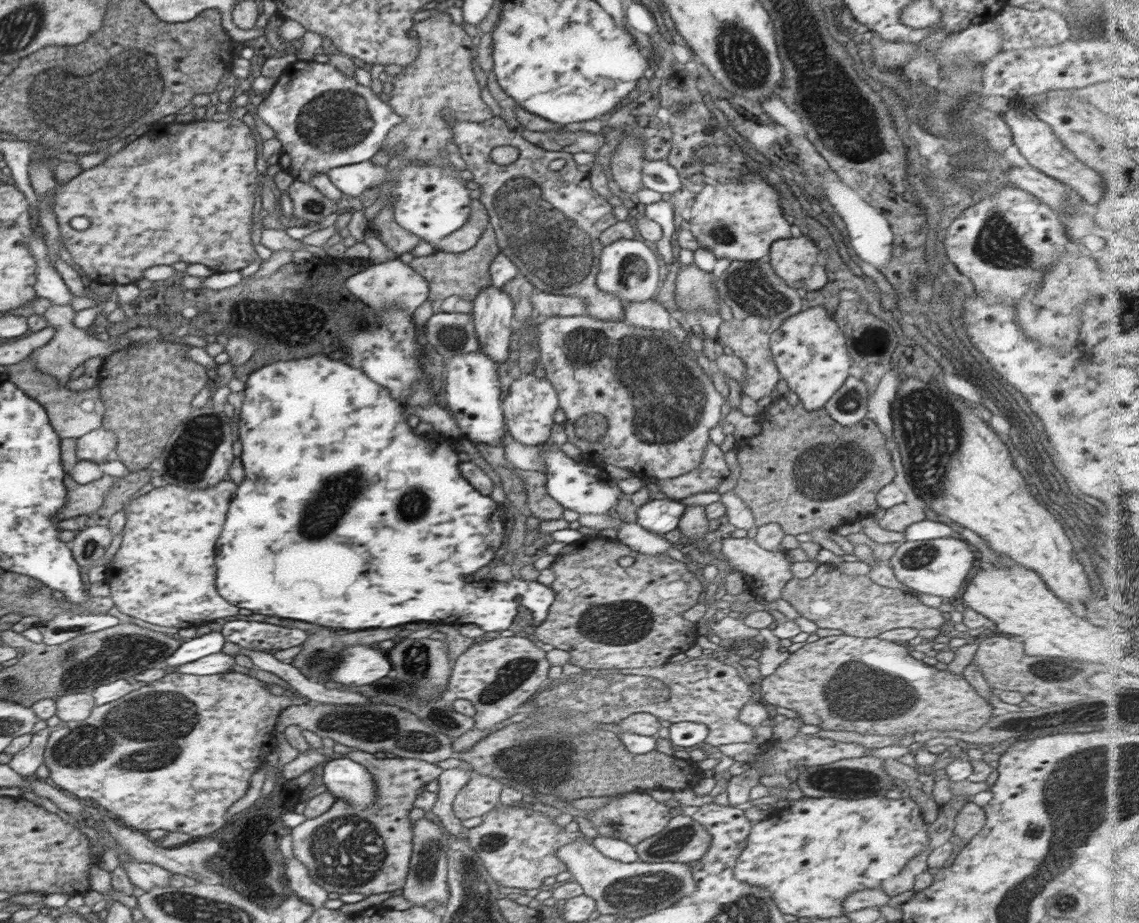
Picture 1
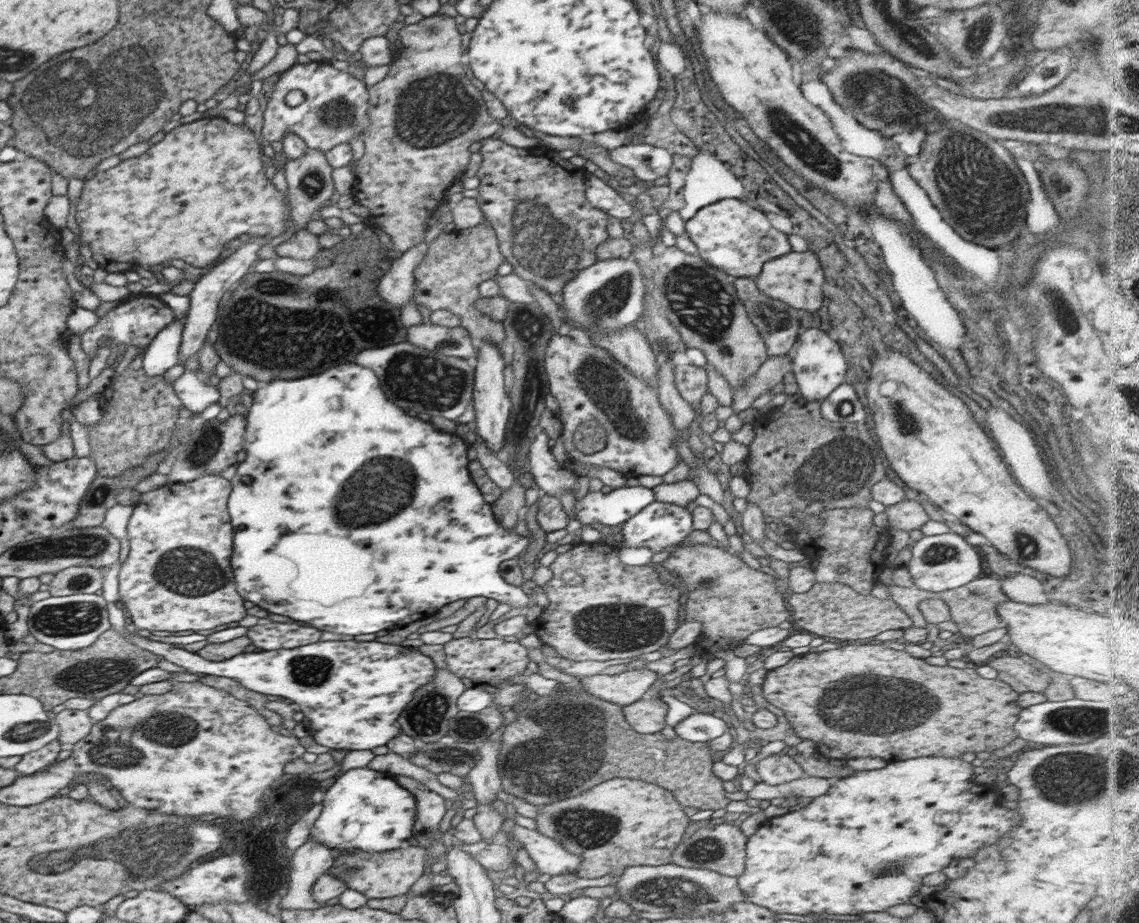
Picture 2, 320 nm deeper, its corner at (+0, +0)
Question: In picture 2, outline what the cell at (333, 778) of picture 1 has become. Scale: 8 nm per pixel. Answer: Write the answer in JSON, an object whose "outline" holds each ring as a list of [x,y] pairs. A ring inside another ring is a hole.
{"outline":[[[367,767],[342,772],[326,790],[320,816],[309,828],[309,838],[328,849],[358,849],[374,854],[396,850],[413,837],[417,803],[412,794],[390,777]]]}

